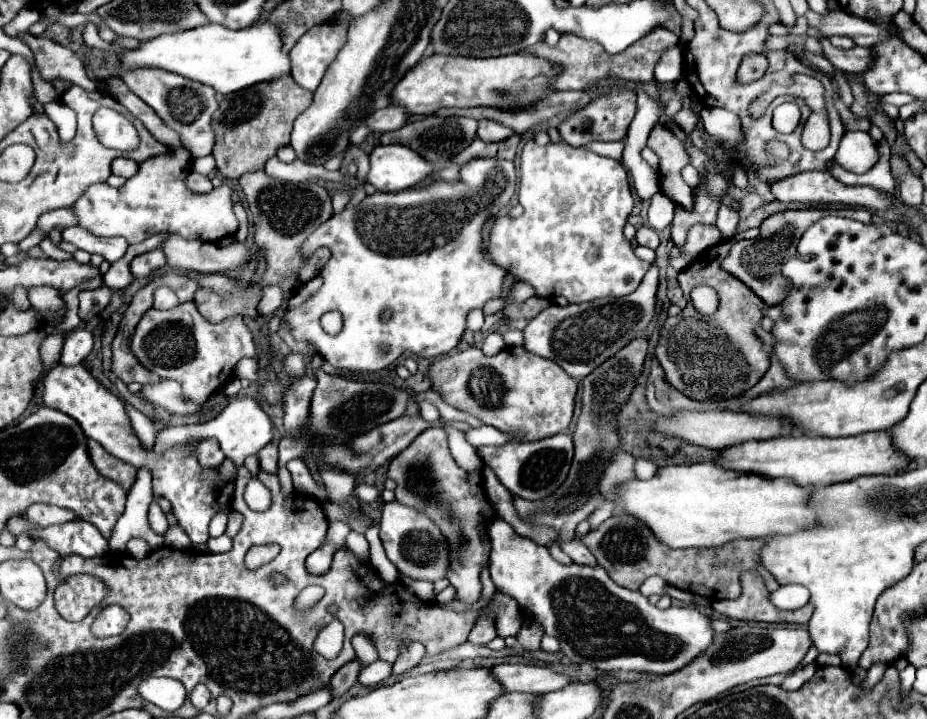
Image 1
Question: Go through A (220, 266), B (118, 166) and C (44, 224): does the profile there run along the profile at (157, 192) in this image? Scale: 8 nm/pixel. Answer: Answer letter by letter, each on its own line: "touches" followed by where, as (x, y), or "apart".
A: touches (192, 238)
B: touches (135, 173)
C: touches (74, 215)

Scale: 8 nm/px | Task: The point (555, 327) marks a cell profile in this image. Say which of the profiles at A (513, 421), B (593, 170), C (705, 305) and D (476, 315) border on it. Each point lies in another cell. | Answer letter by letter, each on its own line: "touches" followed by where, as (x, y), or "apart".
A: touches (552, 361)
B: touches (613, 296)
C: apart
D: apart

